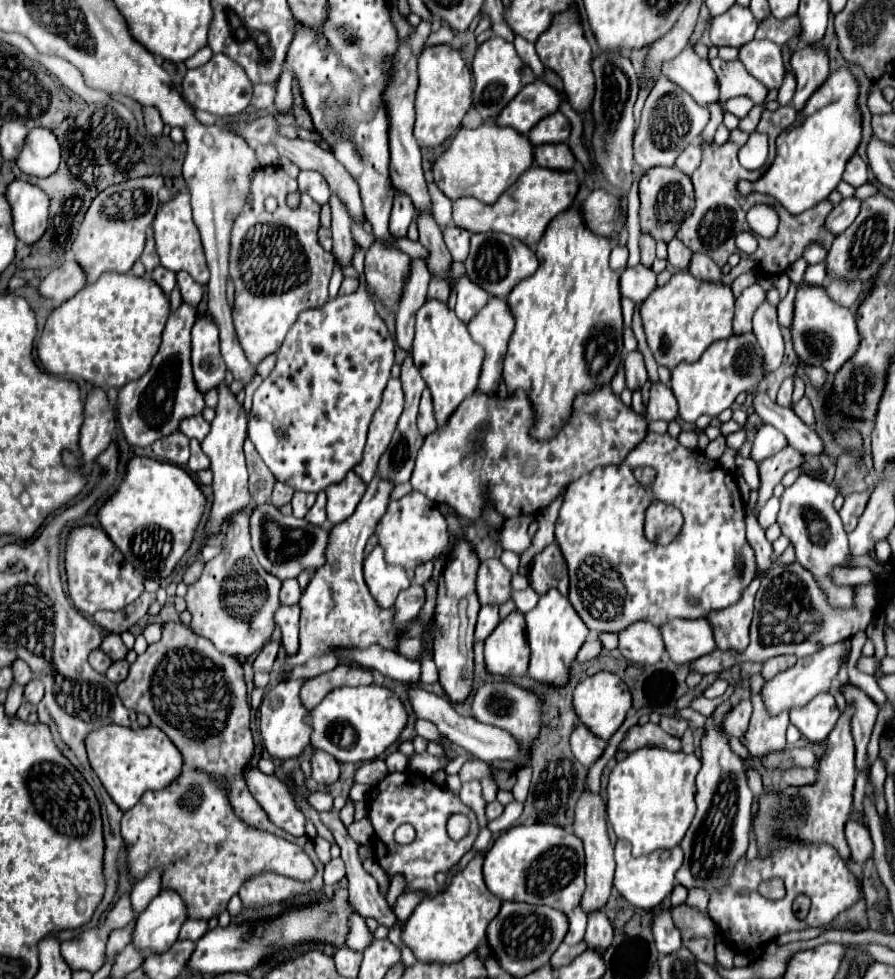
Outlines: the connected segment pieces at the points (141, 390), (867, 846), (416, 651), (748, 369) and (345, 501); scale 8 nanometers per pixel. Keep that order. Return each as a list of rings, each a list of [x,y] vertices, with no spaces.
[[[182,302],[168,318],[162,334],[162,346],[152,360],[150,370],[120,390],[118,420],[132,446],[150,446],[158,438],[178,430],[180,420],[204,410],[204,394],[196,388],[190,364],[190,330],[198,318],[198,306]]]
[[[848,820],[846,824],[846,838],[848,838],[848,846],[850,846],[850,858],[856,864],[864,864],[868,858],[872,858],[874,846],[870,840],[870,832],[866,826]]]
[[[402,636],[400,638],[399,654],[406,656],[406,658],[418,658],[420,656],[420,640],[418,638],[410,638],[409,636]]]
[[[754,332],[732,334],[726,340],[714,342],[696,362],[678,364],[672,370],[672,392],[678,400],[680,418],[686,422],[696,422],[698,416],[718,416],[722,410],[730,408],[740,392],[752,392],[764,380],[762,352],[758,352],[758,340]]]
[[[348,472],[348,476],[340,484],[334,484],[334,488],[326,490],[328,520],[338,524],[338,522],[350,518],[354,514],[358,502],[362,500],[364,492],[366,492],[366,484],[362,482],[362,478],[356,472]]]

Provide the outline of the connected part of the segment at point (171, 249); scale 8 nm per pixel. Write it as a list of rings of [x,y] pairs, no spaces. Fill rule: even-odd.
[[[178,192],[172,200],[160,206],[156,218],[154,218],[154,240],[158,248],[158,256],[164,268],[172,272],[186,270],[196,282],[202,286],[208,282],[208,268],[206,268],[206,258],[202,252],[202,240],[198,236],[198,228],[192,220],[192,208],[190,208],[190,194],[188,192]]]

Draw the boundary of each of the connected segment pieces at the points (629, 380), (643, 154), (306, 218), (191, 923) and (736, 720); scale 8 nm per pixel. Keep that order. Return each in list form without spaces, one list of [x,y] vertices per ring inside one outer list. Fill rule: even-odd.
[[[634,350],[634,352],[628,352],[626,354],[624,368],[626,368],[626,386],[630,390],[640,388],[648,380],[646,366],[644,366],[644,356],[642,356],[640,350]]]
[[[664,76],[656,82],[652,92],[646,98],[646,104],[642,108],[640,126],[634,136],[634,158],[636,162],[648,170],[654,166],[674,166],[674,160],[680,156],[680,152],[694,144],[704,126],[710,120],[710,112],[696,104],[688,92],[682,92],[674,82],[666,80]]]
[[[264,166],[256,172],[250,188],[248,202],[244,204],[242,212],[238,214],[232,238],[230,238],[230,276],[236,284],[236,300],[234,300],[234,328],[238,334],[238,340],[242,344],[242,350],[250,364],[258,366],[268,354],[274,354],[288,328],[296,322],[298,314],[308,308],[318,308],[328,302],[328,282],[334,270],[334,256],[326,252],[318,242],[318,228],[320,228],[320,204],[314,202],[310,196],[302,194],[300,206],[296,210],[290,210],[286,204],[286,196],[290,192],[296,192],[298,184],[292,180],[280,166]],[[274,196],[278,200],[278,210],[274,214],[268,214],[264,210],[264,198]]]
[[[186,920],[180,930],[180,940],[200,940],[200,936],[208,930],[206,920]]]
[[[748,700],[740,702],[738,706],[734,706],[734,708],[728,712],[728,716],[726,716],[726,720],[724,720],[726,730],[728,730],[732,736],[742,738],[742,736],[746,734],[746,730],[748,730],[750,714],[752,714],[752,704],[750,704]]]

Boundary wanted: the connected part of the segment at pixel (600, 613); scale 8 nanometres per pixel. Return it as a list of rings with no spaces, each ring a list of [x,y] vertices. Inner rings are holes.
[[[648,432],[646,438],[626,456],[626,460],[618,466],[598,466],[594,468],[592,472],[580,476],[574,484],[570,484],[570,488],[566,490],[564,494],[564,502],[560,506],[560,516],[556,520],[556,540],[562,548],[562,554],[568,562],[568,572],[570,572],[570,602],[574,606],[574,610],[578,612],[578,616],[584,620],[584,624],[592,630],[592,632],[622,632],[626,630],[630,624],[638,622],[638,620],[648,620],[652,622],[654,626],[662,626],[674,618],[684,618],[684,620],[698,620],[698,618],[706,618],[710,612],[714,610],[722,610],[722,608],[728,608],[730,604],[736,604],[740,598],[742,598],[742,592],[744,588],[758,576],[758,568],[756,568],[756,560],[754,560],[754,550],[752,546],[746,542],[746,512],[744,512],[744,502],[742,502],[742,496],[740,496],[740,490],[738,490],[738,484],[736,484],[736,478],[722,468],[720,462],[716,460],[710,460],[708,456],[704,456],[704,452],[700,450],[690,450],[690,448],[684,448],[680,446],[670,434],[656,434],[656,432]],[[636,466],[654,466],[656,468],[656,480],[650,484],[650,486],[642,486],[638,484],[638,480],[634,478],[632,470]],[[652,502],[664,502],[664,504],[672,504],[676,506],[682,516],[684,516],[684,526],[682,526],[682,532],[678,534],[678,538],[668,544],[668,546],[658,546],[658,544],[652,544],[650,540],[646,540],[644,536],[644,514],[646,514],[646,508],[652,504]],[[736,554],[742,554],[744,556],[744,572],[742,576],[736,574],[736,568],[734,568],[734,560],[736,560]],[[688,596],[694,596],[700,600],[698,606],[692,606],[688,602]]]

